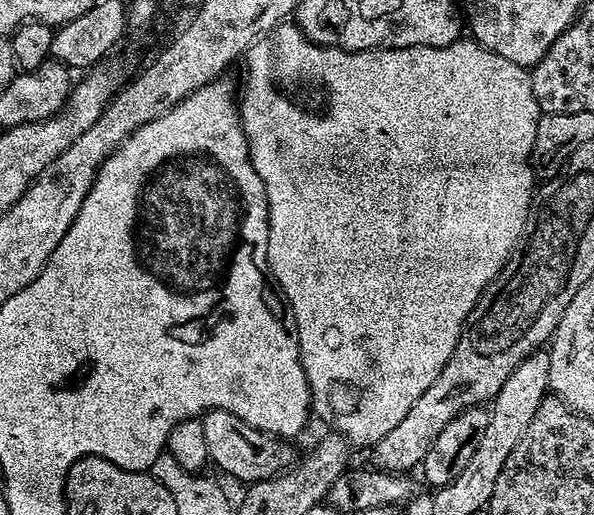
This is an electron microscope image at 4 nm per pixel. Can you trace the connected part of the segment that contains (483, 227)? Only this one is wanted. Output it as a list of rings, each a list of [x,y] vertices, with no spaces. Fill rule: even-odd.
[[[284,21],[284,35],[276,35],[276,39],[284,39],[284,55],[272,55],[272,51],[268,51],[268,47],[264,47],[264,42],[260,38],[248,48],[246,58],[256,65],[258,77],[242,79],[244,92],[241,90],[238,95],[240,124],[248,142],[248,156],[254,165],[254,173],[258,173],[258,177],[262,177],[262,185],[266,189],[268,270],[296,326],[300,342],[300,360],[302,361],[302,369],[306,373],[306,381],[312,390],[311,410],[314,412],[315,418],[317,415],[328,426],[328,429],[347,439],[353,448],[371,449],[378,441],[382,441],[382,437],[386,437],[386,433],[390,433],[390,429],[394,429],[394,425],[398,425],[398,421],[402,421],[402,417],[406,417],[406,413],[410,413],[410,405],[414,405],[414,401],[418,401],[418,397],[422,397],[422,393],[426,393],[426,389],[430,389],[430,385],[434,385],[438,373],[442,373],[442,365],[446,365],[446,361],[450,361],[450,353],[454,353],[454,345],[458,345],[458,337],[462,333],[464,322],[467,321],[468,315],[480,299],[481,293],[488,288],[488,283],[504,268],[506,261],[512,256],[512,250],[516,248],[516,242],[520,240],[520,234],[526,225],[528,207],[532,203],[534,194],[534,182],[532,183],[534,172],[530,160],[534,145],[534,133],[538,129],[538,121],[542,112],[534,97],[529,68],[514,65],[514,61],[506,61],[506,57],[498,57],[498,53],[488,51],[475,41],[467,41],[468,43],[457,41],[448,47],[397,47],[378,51],[344,51],[340,47],[320,47],[316,43],[311,43],[292,21]],[[272,59],[276,59],[276,63],[280,63],[280,67],[284,67],[284,71],[280,71],[280,79],[288,79],[288,75],[292,75],[292,79],[296,79],[296,83],[300,83],[300,87],[308,87],[308,91],[312,91],[312,87],[316,87],[316,99],[324,99],[322,114],[312,115],[312,111],[300,111],[300,107],[288,107],[288,103],[284,103],[284,99],[280,99],[280,95],[276,95],[276,91],[272,91],[272,87],[268,87],[268,83],[272,83],[272,79],[268,79],[268,75],[272,75]]]

